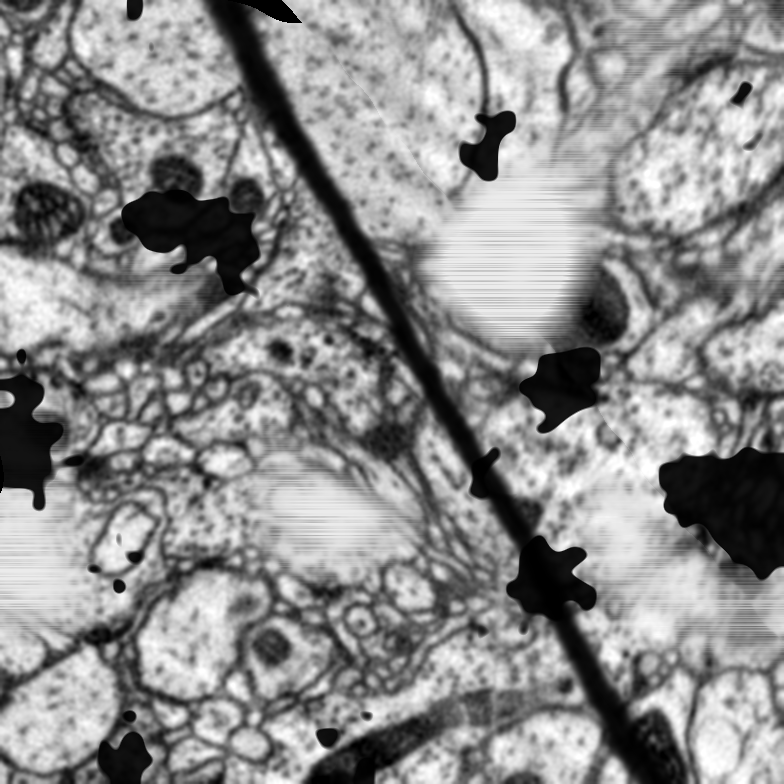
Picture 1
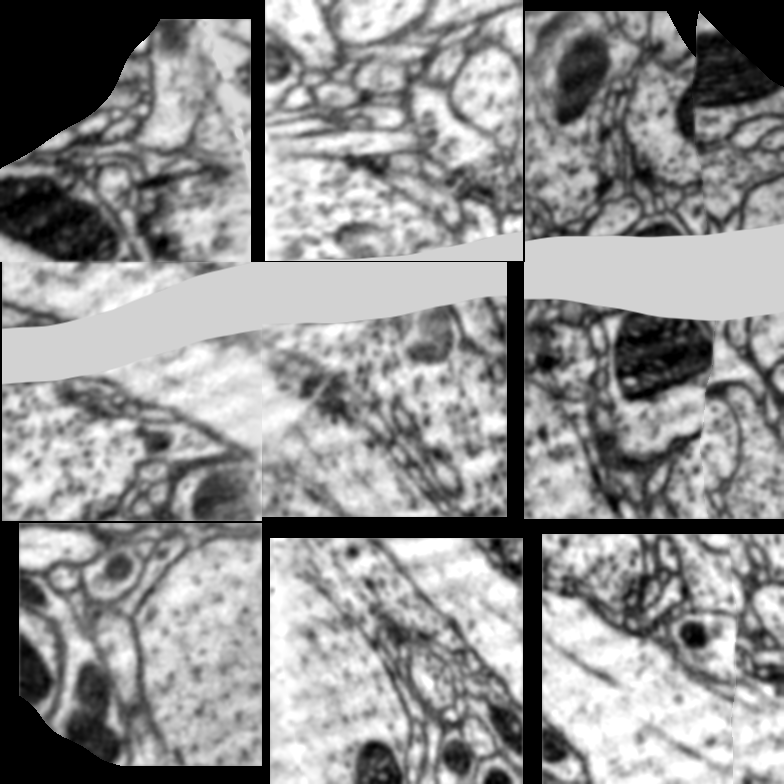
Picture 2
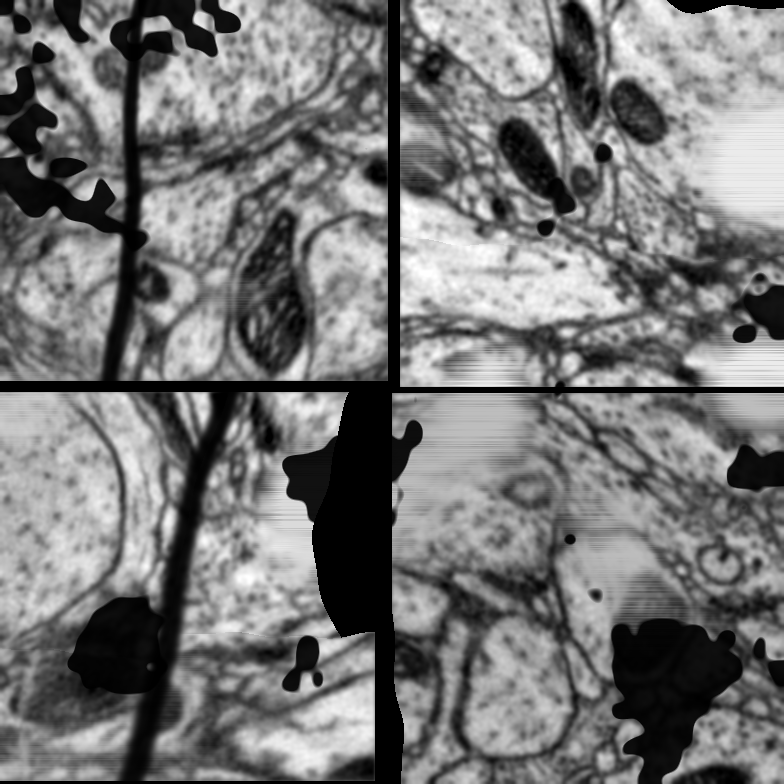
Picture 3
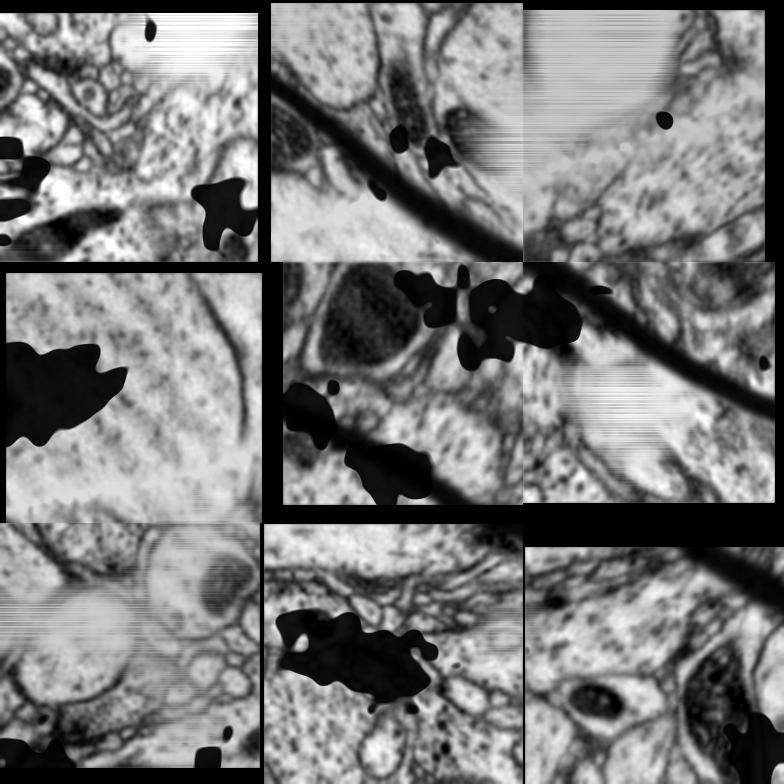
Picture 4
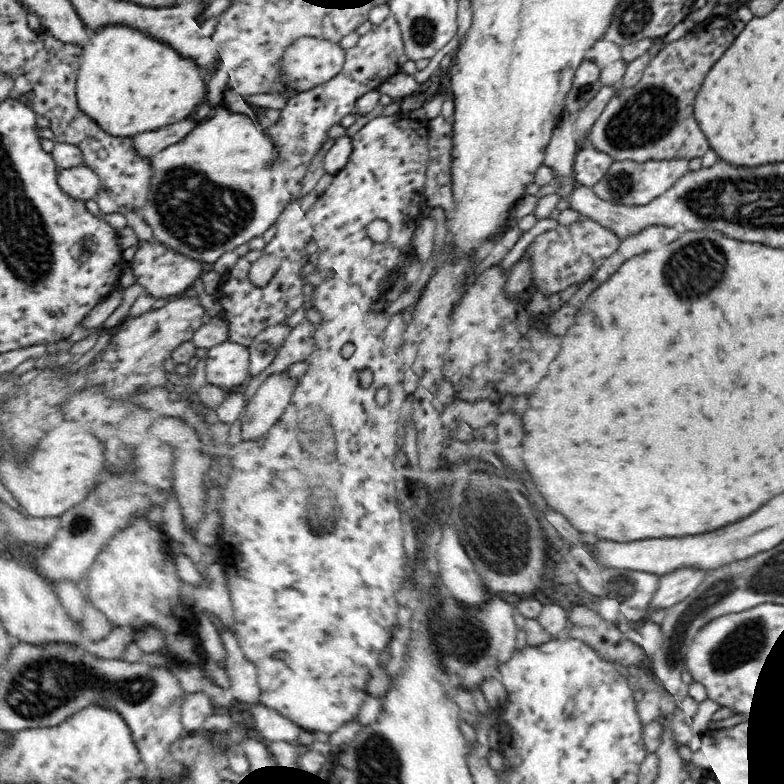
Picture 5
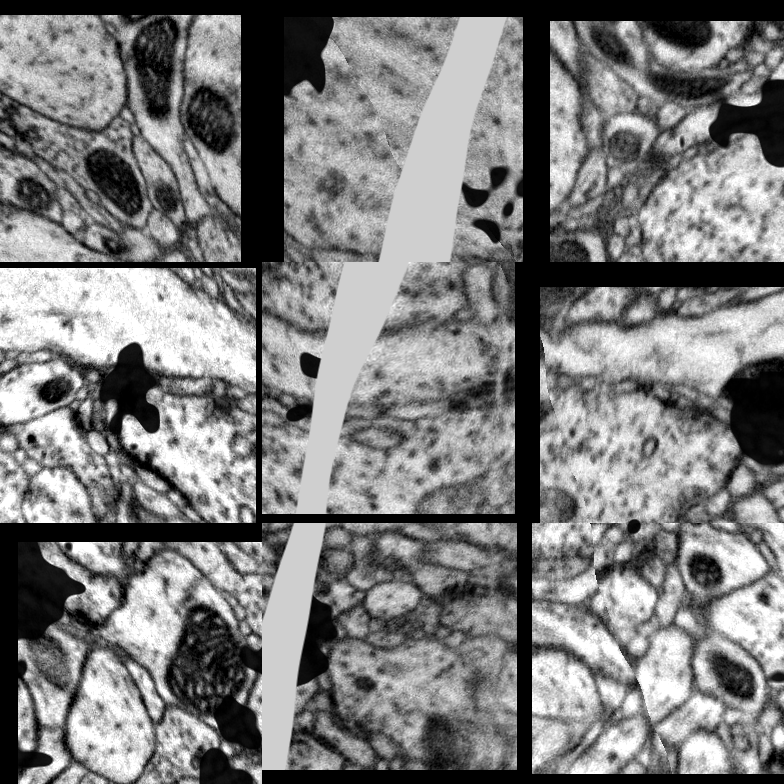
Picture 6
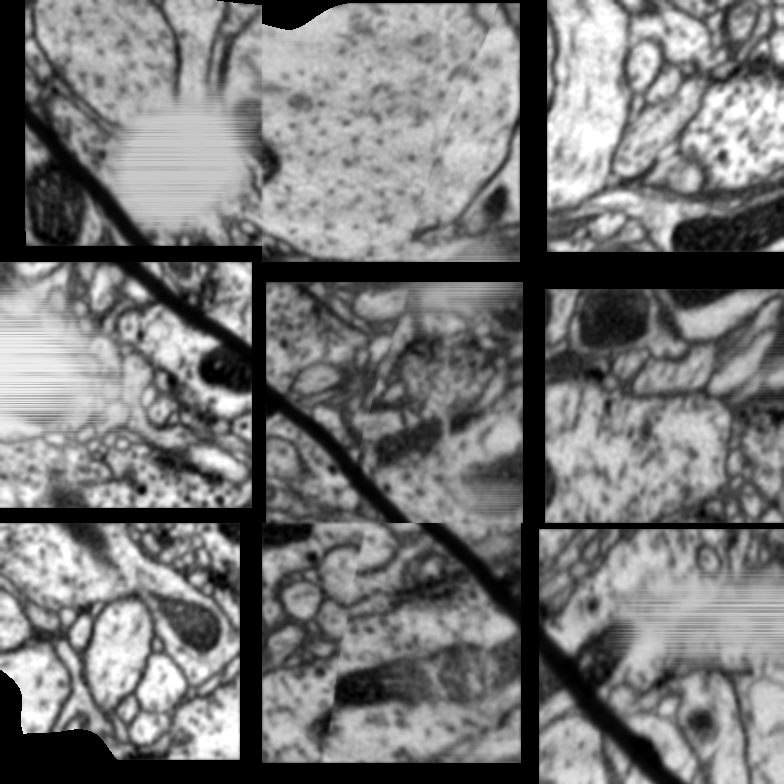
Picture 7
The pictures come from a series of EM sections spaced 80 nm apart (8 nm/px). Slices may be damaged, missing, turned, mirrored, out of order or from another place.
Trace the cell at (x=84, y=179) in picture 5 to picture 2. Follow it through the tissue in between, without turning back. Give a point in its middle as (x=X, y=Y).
(x=746, y=137)

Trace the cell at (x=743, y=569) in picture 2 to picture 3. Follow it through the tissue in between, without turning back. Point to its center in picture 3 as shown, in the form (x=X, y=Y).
(x=604, y=489)

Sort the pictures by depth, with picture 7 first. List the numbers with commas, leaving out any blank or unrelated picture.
7, 1, 4, 3, 5, 6, 2

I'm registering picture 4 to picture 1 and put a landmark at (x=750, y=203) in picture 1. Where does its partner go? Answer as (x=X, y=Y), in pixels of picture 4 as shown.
(x=730, y=213)

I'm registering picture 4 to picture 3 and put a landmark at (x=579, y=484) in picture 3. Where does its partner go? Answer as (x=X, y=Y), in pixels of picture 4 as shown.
(x=420, y=737)

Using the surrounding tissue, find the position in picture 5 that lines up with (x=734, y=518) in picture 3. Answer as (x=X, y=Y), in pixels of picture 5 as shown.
(x=310, y=279)

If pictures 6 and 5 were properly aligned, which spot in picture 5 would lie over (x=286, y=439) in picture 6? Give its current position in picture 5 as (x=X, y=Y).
(x=375, y=280)

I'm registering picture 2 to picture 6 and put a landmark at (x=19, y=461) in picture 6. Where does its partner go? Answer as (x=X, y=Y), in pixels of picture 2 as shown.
(x=719, y=509)

